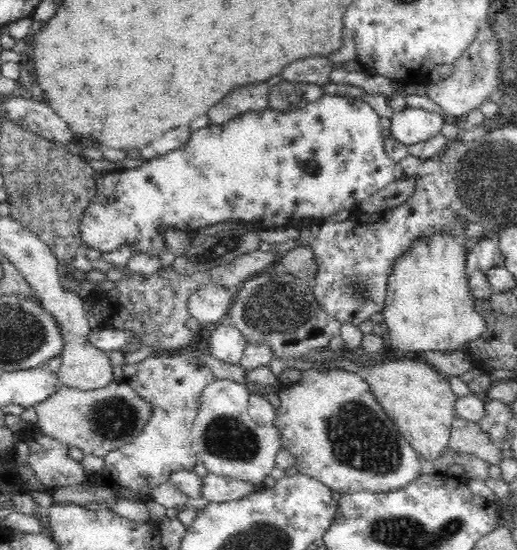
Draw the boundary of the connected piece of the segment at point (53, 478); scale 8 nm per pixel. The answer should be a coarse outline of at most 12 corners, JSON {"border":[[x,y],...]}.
{"border":[[38,422],[22,434],[27,467],[49,494],[87,482],[68,446]]}

